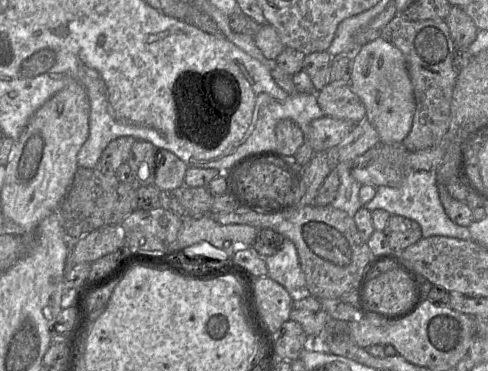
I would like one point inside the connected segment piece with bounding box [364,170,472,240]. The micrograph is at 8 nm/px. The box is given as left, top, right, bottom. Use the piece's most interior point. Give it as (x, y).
(417, 198)

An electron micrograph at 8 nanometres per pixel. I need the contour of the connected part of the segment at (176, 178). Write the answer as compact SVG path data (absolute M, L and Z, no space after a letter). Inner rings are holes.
M158 149L153 185L160 191L170 191L182 187L187 170L188 166L175 154Z

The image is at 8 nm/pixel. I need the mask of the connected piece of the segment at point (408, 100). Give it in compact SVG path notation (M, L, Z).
M379 37L352 55L350 87L366 109L366 119L375 127L380 142L402 142L409 134L416 110L413 86L402 52Z

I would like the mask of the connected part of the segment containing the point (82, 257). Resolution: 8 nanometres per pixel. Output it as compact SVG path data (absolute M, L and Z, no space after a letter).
M120 225L101 227L72 242L69 265L92 263L125 247L125 236Z

